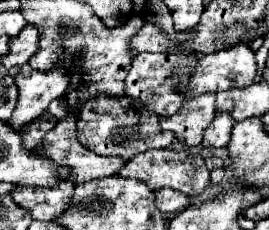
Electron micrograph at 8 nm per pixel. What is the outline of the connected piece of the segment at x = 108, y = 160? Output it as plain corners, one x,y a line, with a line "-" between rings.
68,113
66,119
58,121
54,129
50,129
40,145
34,149
38,155
46,155
50,159
54,159
58,165
66,165
72,169
70,173
70,181
74,183
82,183
82,181
90,181
90,179
100,179
100,177
110,177
116,175
116,171
120,171
120,167
126,163
120,157
104,157
104,155
96,155
94,151
88,151
78,139
76,139
76,113

